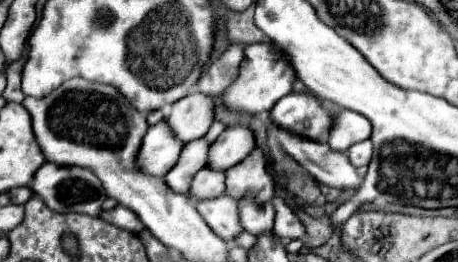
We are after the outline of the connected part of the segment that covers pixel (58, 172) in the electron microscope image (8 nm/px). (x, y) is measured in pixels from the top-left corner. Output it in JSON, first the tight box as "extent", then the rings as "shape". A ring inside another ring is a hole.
{"extent":[30,163,106,215],"shape":[[[44,163],[36,173],[30,183],[30,189],[36,197],[40,197],[52,211],[60,213],[86,213],[86,215],[98,215],[100,205],[106,199],[106,193],[102,189],[100,179],[84,167],[60,167],[56,163]]]}

